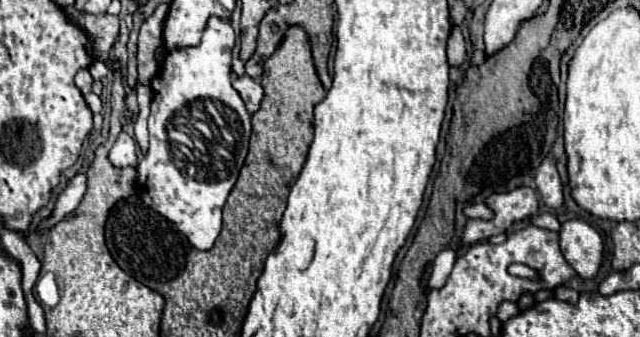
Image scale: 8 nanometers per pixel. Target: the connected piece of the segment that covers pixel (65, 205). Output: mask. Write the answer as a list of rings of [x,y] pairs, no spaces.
[[[76,175],[74,179],[70,179],[68,187],[60,193],[60,197],[58,197],[58,201],[56,201],[54,215],[52,215],[48,221],[44,221],[44,223],[40,225],[40,229],[48,229],[48,227],[56,225],[56,223],[62,221],[68,213],[72,213],[72,211],[80,205],[80,201],[82,201],[82,197],[84,197],[84,191],[86,191],[86,175]]]

